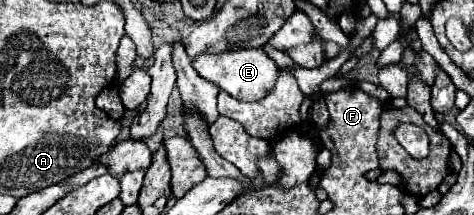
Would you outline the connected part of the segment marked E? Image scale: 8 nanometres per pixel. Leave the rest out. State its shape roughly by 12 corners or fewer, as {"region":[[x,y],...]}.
{"region":[[263,48],[201,54],[205,80],[255,102],[271,92],[277,64]]}

